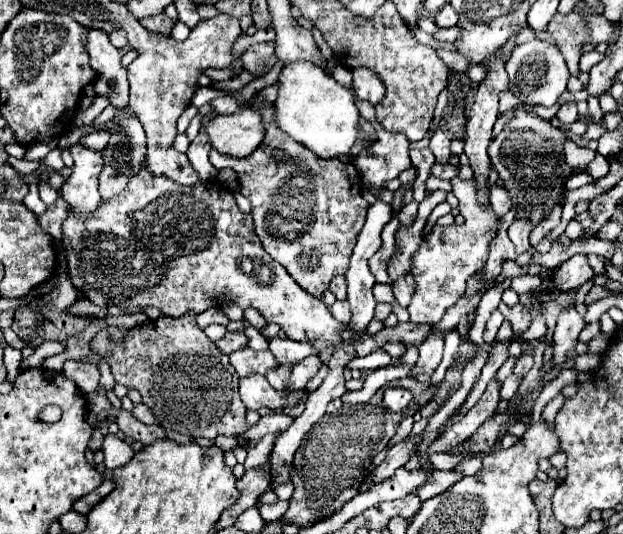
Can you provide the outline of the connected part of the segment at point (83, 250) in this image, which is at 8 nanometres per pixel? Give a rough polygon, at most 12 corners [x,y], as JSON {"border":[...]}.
{"border":[[145,158],[69,210],[73,286],[179,318],[223,298],[331,350],[337,322],[219,180]]}

